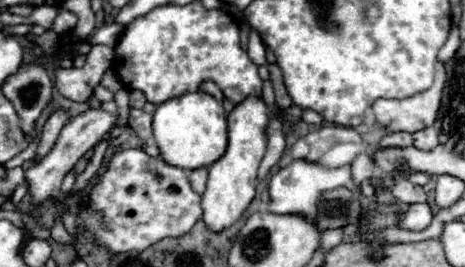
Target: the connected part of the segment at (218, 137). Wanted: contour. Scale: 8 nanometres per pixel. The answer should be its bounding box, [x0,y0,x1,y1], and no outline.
[152,92,226,170]

